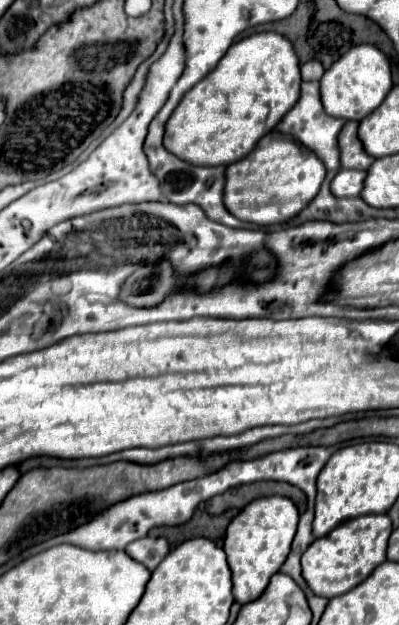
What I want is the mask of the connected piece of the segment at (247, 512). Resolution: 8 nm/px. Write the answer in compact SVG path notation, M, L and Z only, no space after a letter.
M284 496L256 498L230 520L224 536L224 552L234 576L232 594L238 604L248 604L266 590L270 578L280 570L290 552L296 526L298 508Z

